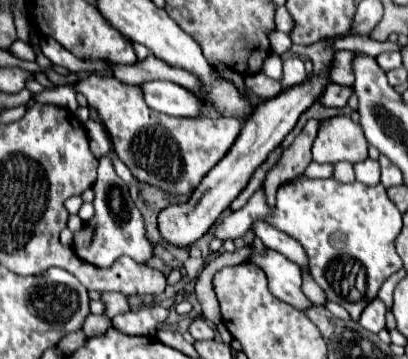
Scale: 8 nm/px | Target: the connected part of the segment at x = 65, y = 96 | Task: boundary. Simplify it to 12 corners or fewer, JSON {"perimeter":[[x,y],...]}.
{"perimeter":[[59,86],[33,96],[37,102],[77,110],[73,86]]}

